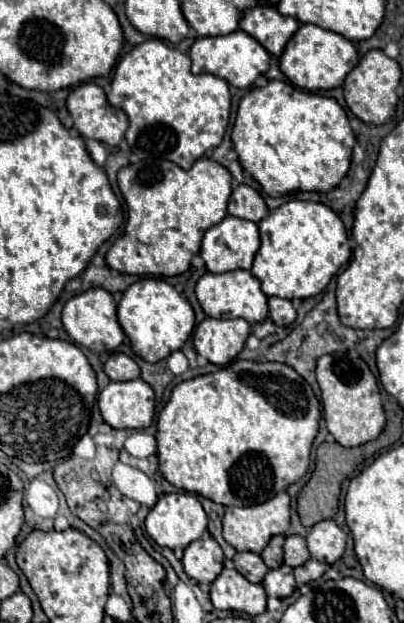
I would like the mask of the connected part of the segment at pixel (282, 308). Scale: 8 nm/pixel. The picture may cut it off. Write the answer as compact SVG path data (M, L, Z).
M271 297L269 299L269 319L275 325L289 327L295 321L295 317L297 317L297 313L295 313L289 299L281 299L281 297Z

